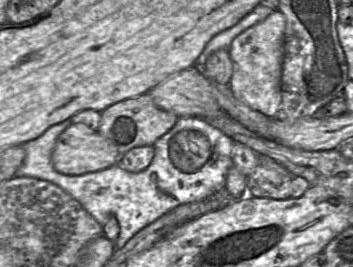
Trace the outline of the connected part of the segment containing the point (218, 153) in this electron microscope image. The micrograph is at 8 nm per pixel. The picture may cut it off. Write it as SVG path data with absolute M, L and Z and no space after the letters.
M186 116L186 117L178 117L176 124L174 127L168 131L166 134L161 136L159 139L156 140L154 143L154 157L150 163L150 165L143 171L141 172L130 172L126 169L124 169L120 164L113 165L109 168L100 170L100 171L95 171L92 173L86 173L83 175L67 175L60 173L54 168L53 162L52 162L52 154L53 150L56 144L56 141L60 134L71 125L71 119L67 119L59 124L53 125L50 128L48 128L42 135L37 137L36 139L33 139L32 141L29 141L25 143L23 146L26 151L26 157L25 160L22 164L22 166L18 169L16 172L16 176L19 177L34 177L42 180L47 180L50 181L59 187L61 187L64 191L66 191L68 194L70 194L72 197L74 197L82 206L83 208L101 225L103 226L109 219L110 216L115 216L118 224L119 224L119 234L117 239L114 242L114 247L115 249L121 249L135 234L137 234L140 230L142 230L144 227L147 225L151 224L154 222L156 219L170 211L171 209L185 203L190 203L190 202L197 202L203 199L206 199L210 196L213 196L225 189L225 184L226 184L226 178L227 178L227 173L229 169L233 166L232 163L232 150L235 141L224 134L222 131L219 129L213 127L209 123L207 123L204 119L199 118L199 117L194 117L194 116Z

